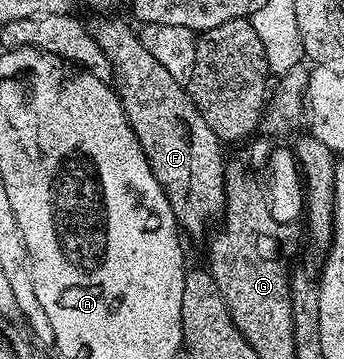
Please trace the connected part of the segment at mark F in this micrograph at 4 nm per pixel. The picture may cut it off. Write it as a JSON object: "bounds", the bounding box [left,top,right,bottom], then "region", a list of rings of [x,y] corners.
{"bounds":[88,16,228,234],"region":[[[94,16],[89,19],[88,29],[90,35],[96,40],[96,44],[100,44],[100,48],[108,56],[110,61],[110,69],[112,71],[112,82],[116,87],[118,99],[122,101],[124,112],[128,116],[128,124],[132,128],[132,132],[136,136],[136,140],[140,144],[140,148],[144,152],[144,156],[148,160],[148,164],[152,168],[152,176],[156,176],[156,180],[160,184],[160,188],[164,192],[164,196],[168,200],[168,204],[174,213],[174,219],[179,224],[183,231],[186,230],[190,234],[202,234],[206,229],[209,231],[221,219],[222,215],[226,212],[226,167],[228,165],[227,159],[222,159],[222,149],[224,143],[222,139],[216,136],[216,132],[212,132],[212,128],[208,128],[208,120],[204,120],[204,116],[200,116],[200,112],[196,108],[196,104],[190,99],[190,91],[181,82],[177,82],[174,77],[165,70],[164,67],[157,62],[148,52],[148,48],[144,48],[144,44],[140,44],[138,39],[138,30],[135,27],[130,27],[128,23],[121,22],[118,18],[102,18],[106,16]]]}

